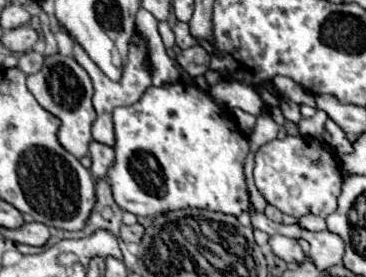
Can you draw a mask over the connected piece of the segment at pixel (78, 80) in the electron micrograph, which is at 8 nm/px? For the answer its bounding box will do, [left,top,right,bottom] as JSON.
[27,56,95,158]

